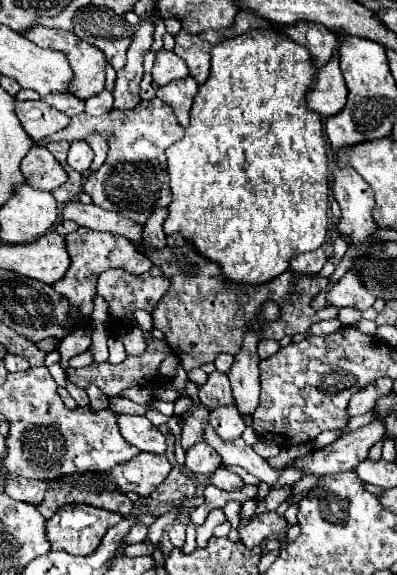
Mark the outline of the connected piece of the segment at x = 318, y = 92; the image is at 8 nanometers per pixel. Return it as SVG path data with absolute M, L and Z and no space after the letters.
M335 54L327 66L319 68L317 78L319 80L313 84L313 90L307 96L311 110L325 118L339 114L339 110L343 110L347 104L347 86L339 70L339 54Z

